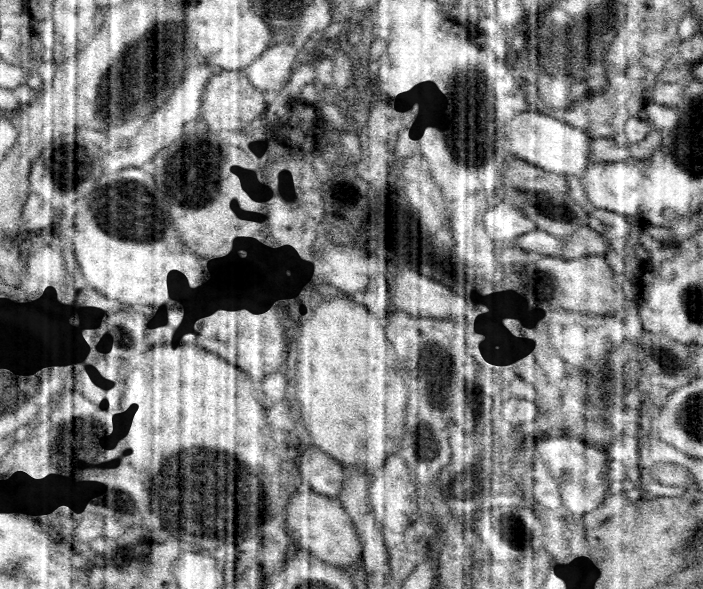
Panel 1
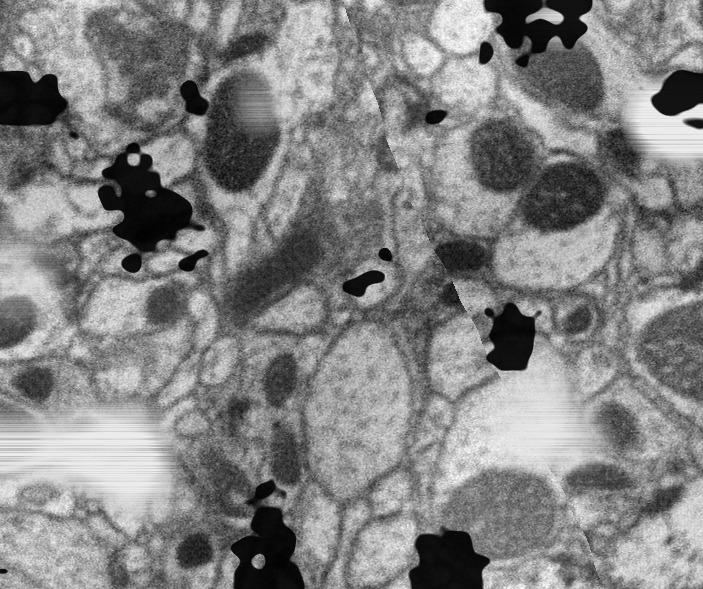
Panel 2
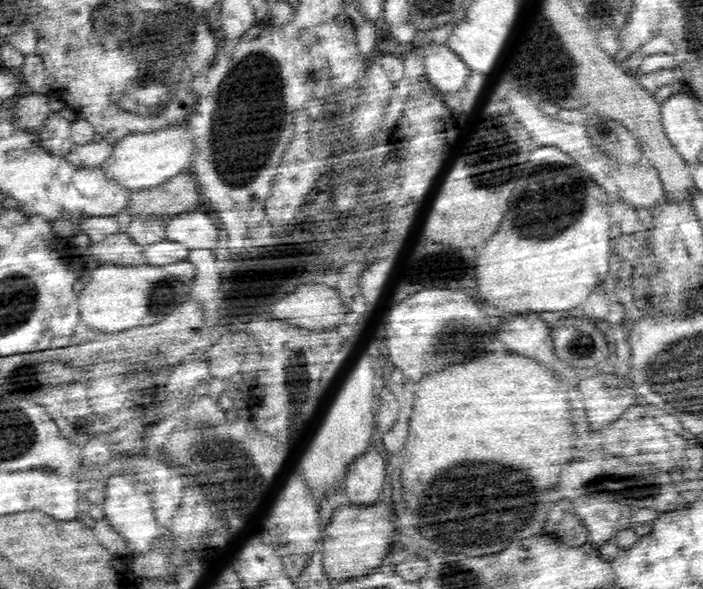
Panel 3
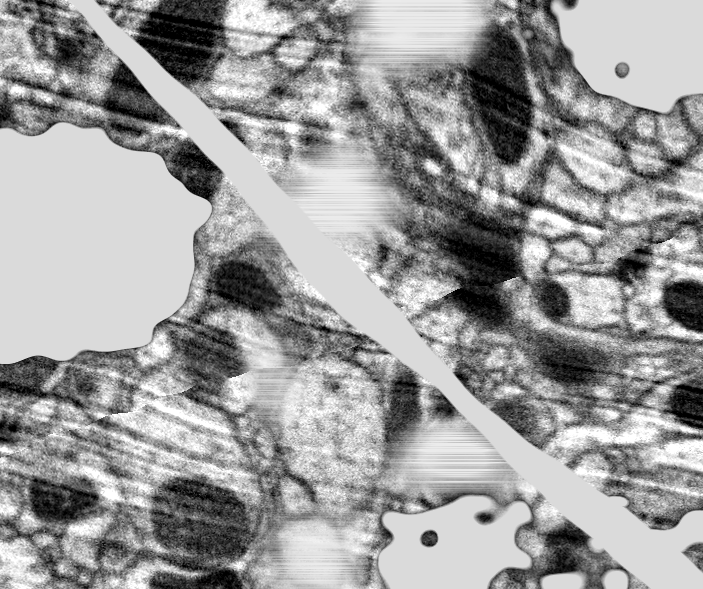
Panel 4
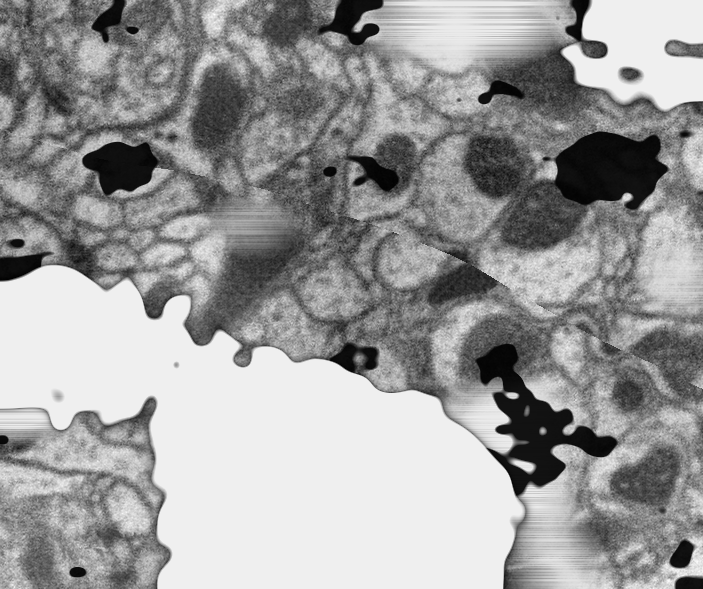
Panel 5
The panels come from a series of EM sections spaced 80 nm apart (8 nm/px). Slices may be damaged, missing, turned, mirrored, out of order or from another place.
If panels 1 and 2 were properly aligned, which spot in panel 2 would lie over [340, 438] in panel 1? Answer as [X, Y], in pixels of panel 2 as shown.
[370, 455]

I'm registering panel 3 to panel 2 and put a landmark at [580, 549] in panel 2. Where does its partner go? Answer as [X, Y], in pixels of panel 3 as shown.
[572, 526]

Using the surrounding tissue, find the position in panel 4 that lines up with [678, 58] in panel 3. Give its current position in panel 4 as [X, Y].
[0, 87]

